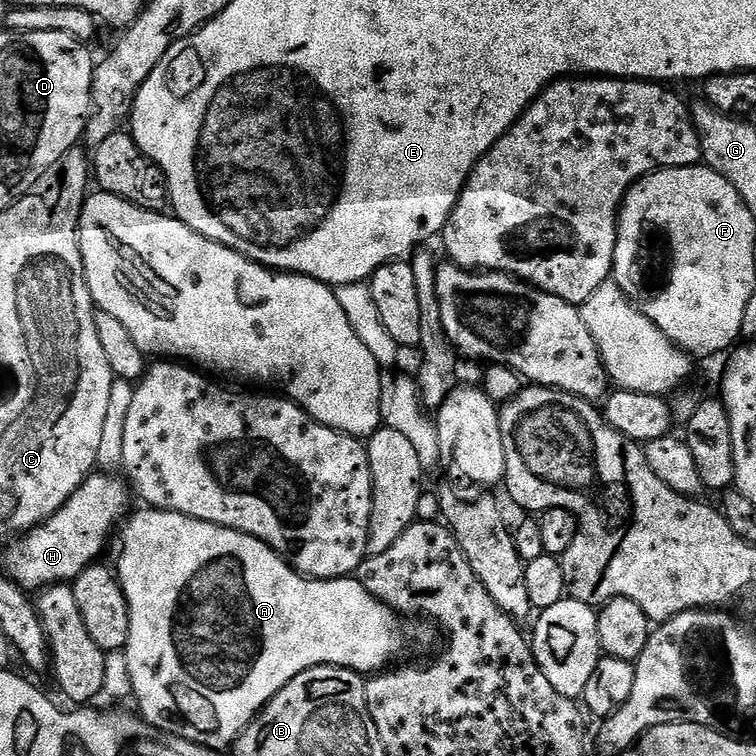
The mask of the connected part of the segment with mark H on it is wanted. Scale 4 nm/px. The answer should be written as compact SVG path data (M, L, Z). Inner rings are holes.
M93 474L86 477L82 486L70 494L68 501L49 520L15 537L7 545L3 571L25 590L42 590L49 584L67 584L76 580L82 570L103 557L100 555L108 539L111 536L113 539L118 525L129 515L128 496L129 485L119 475Z

